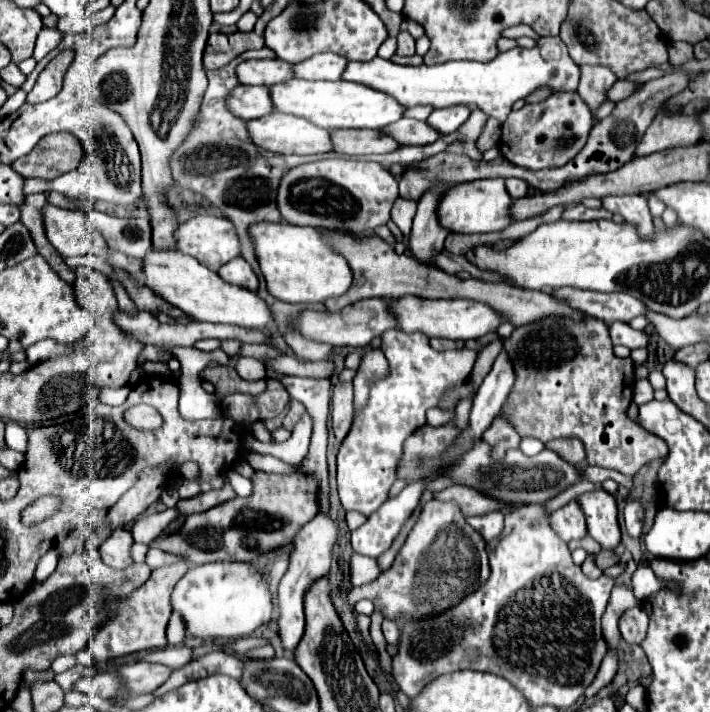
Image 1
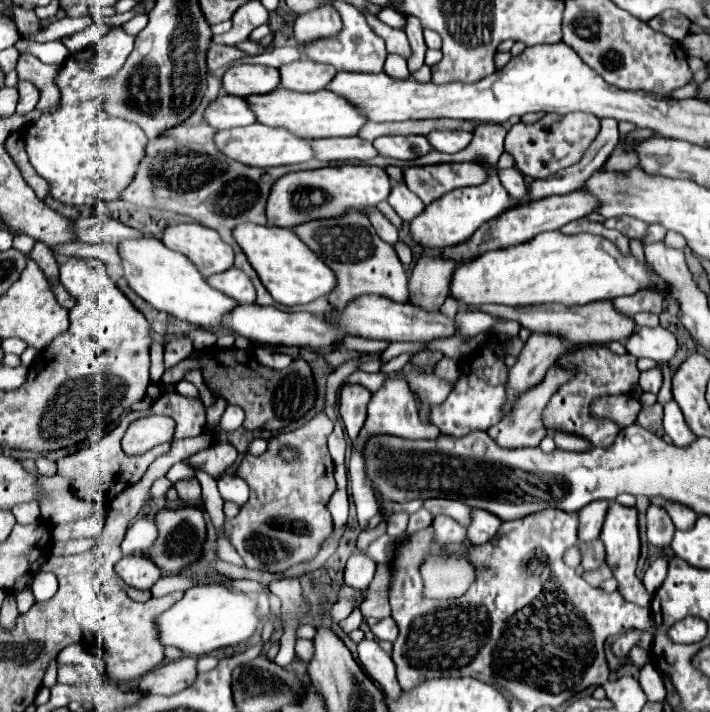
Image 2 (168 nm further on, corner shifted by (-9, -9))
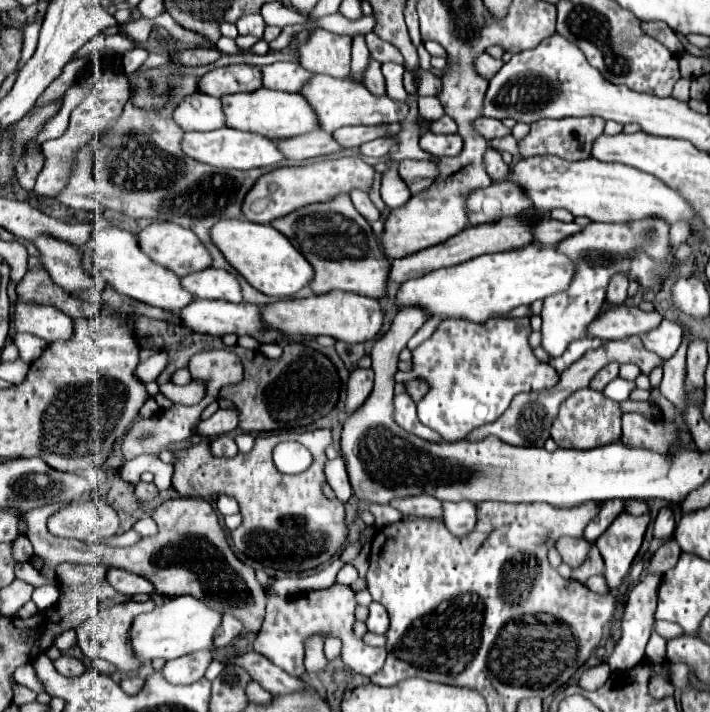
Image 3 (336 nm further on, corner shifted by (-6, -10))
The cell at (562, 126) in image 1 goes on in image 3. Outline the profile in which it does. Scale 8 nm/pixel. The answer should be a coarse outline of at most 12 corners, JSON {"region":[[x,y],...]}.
{"region":[[603,118],[533,122],[523,158],[585,160]]}

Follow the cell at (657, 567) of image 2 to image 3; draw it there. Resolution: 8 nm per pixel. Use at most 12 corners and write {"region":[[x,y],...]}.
{"region":[[675,538],[651,558],[651,572],[667,572],[677,564],[681,548]]}

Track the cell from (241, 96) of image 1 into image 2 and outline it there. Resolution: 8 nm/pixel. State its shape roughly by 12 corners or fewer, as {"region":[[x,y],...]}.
{"region":[[220,95],[204,113],[216,129],[254,125],[244,97]]}

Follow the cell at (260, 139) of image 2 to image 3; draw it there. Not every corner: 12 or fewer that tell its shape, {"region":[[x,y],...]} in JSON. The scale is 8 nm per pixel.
{"region":[[233,128],[185,132],[181,150],[217,168],[251,170],[285,156]]}

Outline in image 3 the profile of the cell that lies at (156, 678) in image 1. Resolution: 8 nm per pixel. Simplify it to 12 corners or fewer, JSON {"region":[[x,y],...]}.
{"region":[[213,650],[185,654],[165,664],[163,676],[173,684],[203,678]]}

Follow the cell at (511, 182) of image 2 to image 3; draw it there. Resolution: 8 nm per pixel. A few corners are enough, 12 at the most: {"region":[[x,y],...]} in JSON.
{"region":[[495,148],[485,150],[485,170],[493,182],[503,182],[509,166]]}

